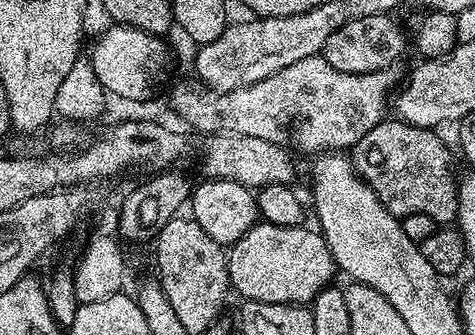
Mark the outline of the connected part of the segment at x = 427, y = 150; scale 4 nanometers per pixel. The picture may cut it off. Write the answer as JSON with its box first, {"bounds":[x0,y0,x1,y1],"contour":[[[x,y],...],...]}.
{"bounds":[349,120,459,224],"contour":[[[398,120],[378,122],[349,151],[351,167],[373,190],[394,218],[425,212],[437,224],[451,224],[459,212],[457,174],[451,171],[451,150],[434,129]]]}

